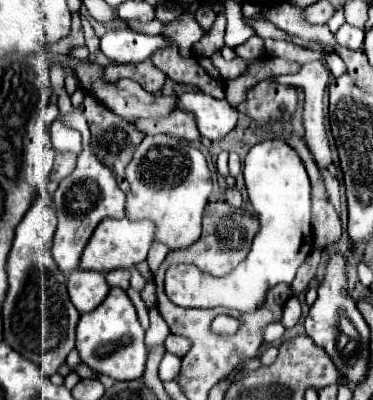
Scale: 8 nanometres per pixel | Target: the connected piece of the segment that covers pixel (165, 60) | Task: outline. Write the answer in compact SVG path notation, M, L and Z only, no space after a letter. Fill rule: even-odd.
M173 46L171 50L155 54L151 60L173 82L197 86L201 92L211 94L213 98L225 98L225 80L209 58L181 58L177 46Z

